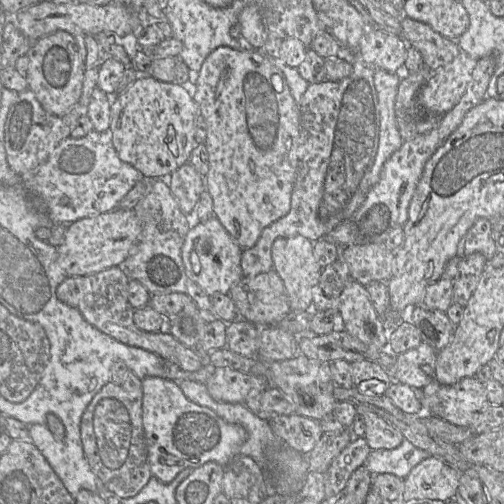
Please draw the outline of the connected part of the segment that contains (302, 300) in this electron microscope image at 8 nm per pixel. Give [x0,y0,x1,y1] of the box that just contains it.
[271,235,322,311]

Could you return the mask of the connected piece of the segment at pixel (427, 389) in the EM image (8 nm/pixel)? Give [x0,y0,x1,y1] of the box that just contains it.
[416,376,489,427]

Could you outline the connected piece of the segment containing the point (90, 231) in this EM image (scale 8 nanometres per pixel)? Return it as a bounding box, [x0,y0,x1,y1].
[57,208,141,277]

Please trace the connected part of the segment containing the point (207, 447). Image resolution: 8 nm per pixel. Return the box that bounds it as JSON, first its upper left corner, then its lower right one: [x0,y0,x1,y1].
[142,377,247,483]

